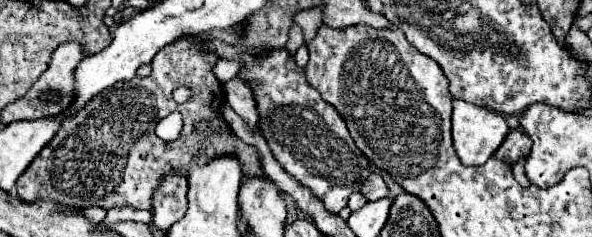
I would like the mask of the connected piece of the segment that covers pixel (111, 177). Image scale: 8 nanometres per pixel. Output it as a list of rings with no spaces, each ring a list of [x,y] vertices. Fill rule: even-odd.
[[[208,31],[200,39],[180,39],[180,41],[172,43],[170,47],[164,47],[154,57],[152,73],[148,77],[134,77],[134,81],[114,85],[114,89],[106,89],[106,93],[102,93],[102,97],[96,97],[96,101],[90,107],[82,109],[82,113],[78,113],[78,117],[70,117],[70,121],[66,121],[66,125],[62,125],[62,129],[58,131],[58,137],[54,137],[54,141],[50,141],[50,145],[46,145],[46,149],[42,149],[42,153],[38,153],[38,157],[34,159],[30,169],[26,169],[26,173],[18,179],[18,185],[16,185],[18,197],[24,201],[52,199],[62,205],[78,207],[78,209],[82,209],[82,207],[110,209],[110,207],[118,207],[118,205],[150,209],[152,191],[156,189],[160,177],[164,173],[172,173],[172,171],[180,171],[182,175],[188,175],[192,155],[198,157],[199,165],[203,165],[208,159],[232,153],[240,159],[244,175],[258,175],[258,177],[264,175],[256,149],[242,143],[242,140],[228,129],[227,122],[220,113],[220,107],[224,103],[222,83],[212,73],[212,65],[218,61],[218,57],[216,57],[216,53],[210,53],[200,47],[200,41],[208,39],[208,37],[220,37],[222,41],[234,41],[234,37],[230,37],[228,31]],[[178,87],[188,87],[192,91],[190,101],[186,101],[184,105],[176,105],[172,99],[172,91]],[[172,111],[182,113],[184,129],[176,141],[166,143],[154,133],[154,129],[156,129],[158,121],[164,119],[166,115],[170,115]],[[200,119],[208,119],[208,121],[212,121],[212,126],[216,126],[212,127],[214,133],[208,137],[206,143],[200,137],[194,137],[194,123]]]

